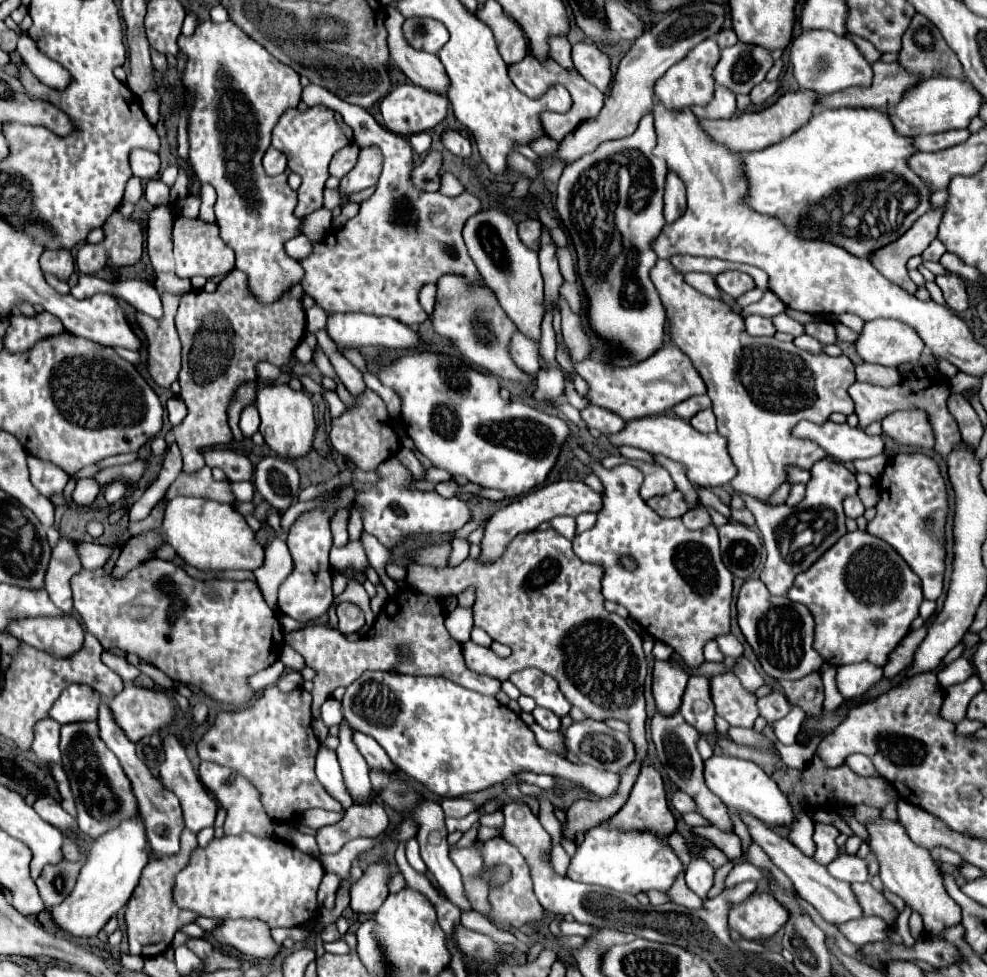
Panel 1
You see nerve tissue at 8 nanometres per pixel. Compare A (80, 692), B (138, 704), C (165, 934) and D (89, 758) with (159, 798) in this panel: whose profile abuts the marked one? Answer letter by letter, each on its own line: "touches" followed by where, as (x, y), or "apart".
A: touches (98, 710)
B: touches (118, 725)
C: touches (178, 849)
D: touches (120, 766)

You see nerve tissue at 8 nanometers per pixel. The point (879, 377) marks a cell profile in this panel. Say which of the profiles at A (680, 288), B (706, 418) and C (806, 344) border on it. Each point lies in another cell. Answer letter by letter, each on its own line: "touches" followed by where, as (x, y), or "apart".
A: touches (855, 373)
B: apart
C: apart

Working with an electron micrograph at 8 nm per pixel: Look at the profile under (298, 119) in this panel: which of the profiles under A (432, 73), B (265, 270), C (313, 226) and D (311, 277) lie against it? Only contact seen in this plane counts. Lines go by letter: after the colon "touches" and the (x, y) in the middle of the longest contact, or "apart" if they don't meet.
A: apart
B: touches (276, 123)
C: touches (312, 212)
D: touches (340, 116)

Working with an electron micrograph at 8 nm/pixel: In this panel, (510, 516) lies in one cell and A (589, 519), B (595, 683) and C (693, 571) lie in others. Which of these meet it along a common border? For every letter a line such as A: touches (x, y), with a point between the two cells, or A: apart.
A: touches (586, 511)
B: touches (506, 547)
C: touches (601, 502)

